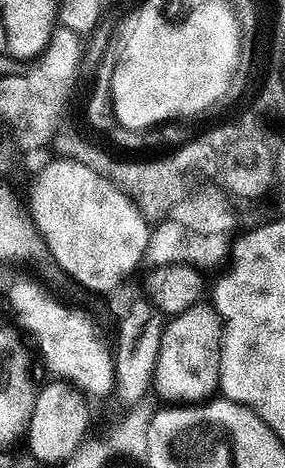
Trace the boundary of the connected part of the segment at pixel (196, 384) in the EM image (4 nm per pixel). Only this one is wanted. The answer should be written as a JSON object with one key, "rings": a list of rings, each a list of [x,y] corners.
{"rings":[[[202,302],[183,310],[162,327],[161,349],[153,371],[152,387],[163,394],[167,402],[195,402],[218,391],[219,354],[221,353],[221,317],[212,303]]]}

